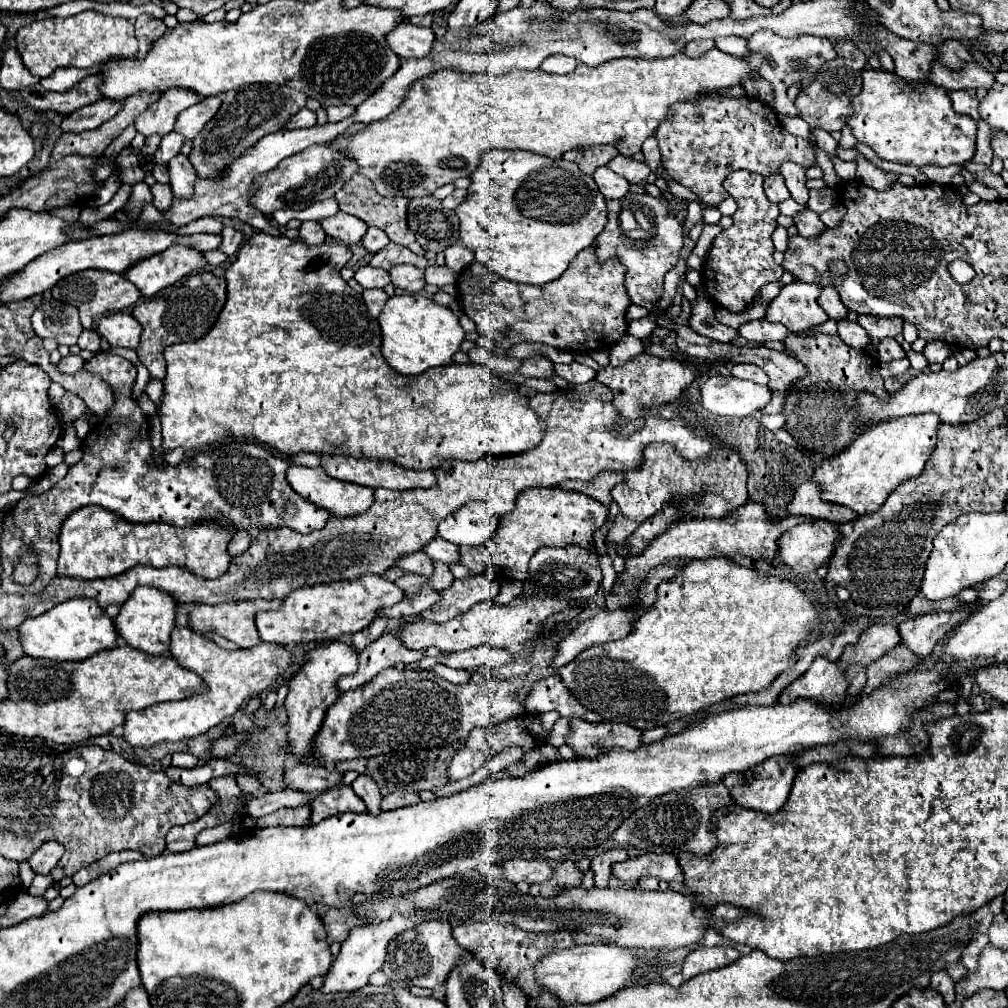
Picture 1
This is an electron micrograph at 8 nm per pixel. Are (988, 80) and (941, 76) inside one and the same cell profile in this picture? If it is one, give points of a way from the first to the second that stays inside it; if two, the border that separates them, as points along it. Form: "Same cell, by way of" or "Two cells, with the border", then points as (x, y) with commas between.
Same cell, by way of (946, 80)

